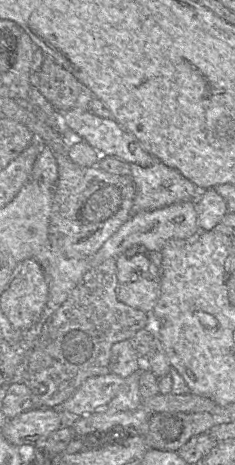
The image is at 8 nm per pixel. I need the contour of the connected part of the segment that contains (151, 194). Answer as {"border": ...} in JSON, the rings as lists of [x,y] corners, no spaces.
{"border":[[[155,161],[148,167],[131,163],[130,176],[136,189],[132,215],[177,202],[195,201],[200,193],[178,170],[161,161]]]}

